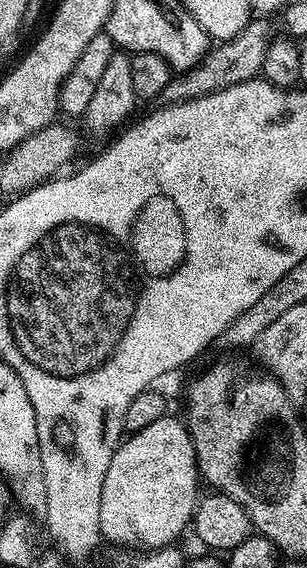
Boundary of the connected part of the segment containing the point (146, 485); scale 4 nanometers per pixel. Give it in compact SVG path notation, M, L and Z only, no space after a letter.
M167 414L159 418L159 422L143 426L143 430L120 441L111 458L111 466L107 466L107 478L103 478L103 494L99 498L99 526L102 537L121 548L156 550L170 547L180 538L181 531L190 527L193 514L197 510L197 480L199 484L197 455L186 421L176 420L173 414Z

